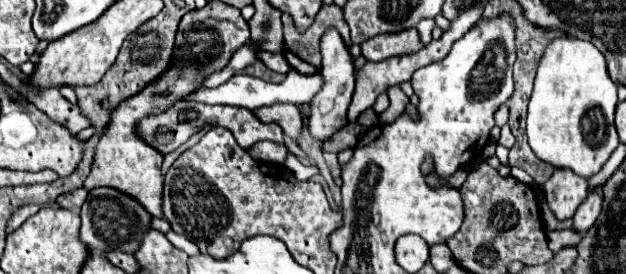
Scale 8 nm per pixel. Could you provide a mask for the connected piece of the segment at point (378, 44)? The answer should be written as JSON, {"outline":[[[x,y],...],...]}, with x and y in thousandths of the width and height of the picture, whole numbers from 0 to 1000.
{"outline":[[[652,102],[645,117],[607,124],[607,131],[597,131],[597,139],[585,146],[578,161],[578,197],[591,226],[610,226],[610,219],[626,212],[626,204],[668,190],[671,175],[677,175],[677,161],[671,153],[668,109],[665,102]]]}

